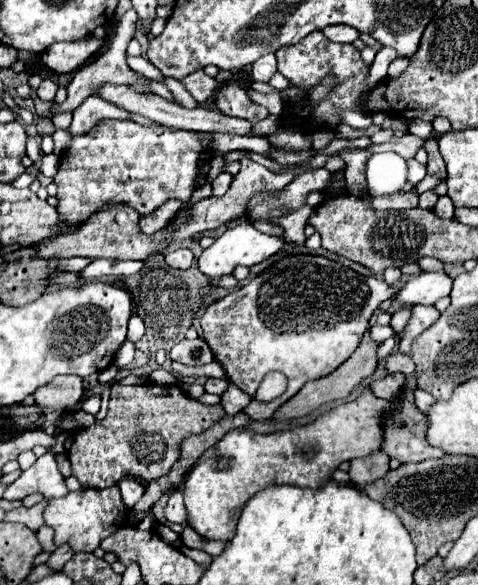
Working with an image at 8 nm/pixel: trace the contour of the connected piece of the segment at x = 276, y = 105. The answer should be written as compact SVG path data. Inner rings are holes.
M247 89L246 92L254 103L266 107L270 114L279 116L283 112L284 104L279 91L264 94L252 89Z

